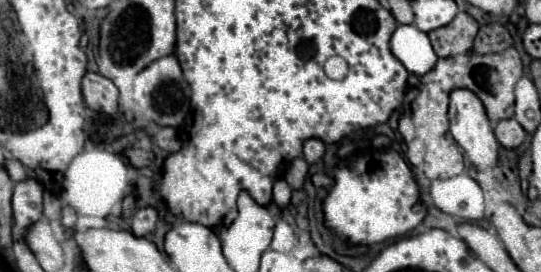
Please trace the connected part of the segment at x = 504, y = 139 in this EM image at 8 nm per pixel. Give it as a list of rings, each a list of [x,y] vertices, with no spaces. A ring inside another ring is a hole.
[[[503,119],[495,127],[495,137],[503,147],[513,149],[513,147],[519,147],[523,143],[525,131],[515,119]]]

